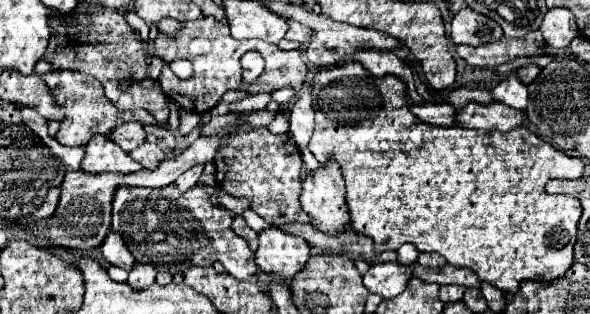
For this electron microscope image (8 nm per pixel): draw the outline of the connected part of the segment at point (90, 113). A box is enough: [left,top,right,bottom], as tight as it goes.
[43,71,157,147]

